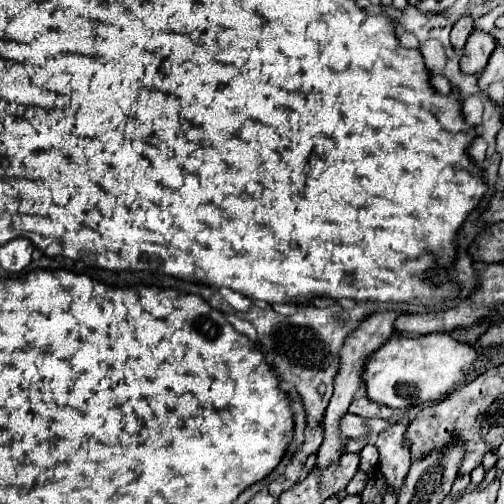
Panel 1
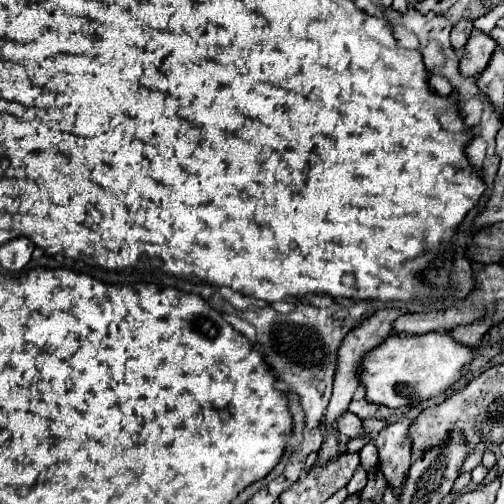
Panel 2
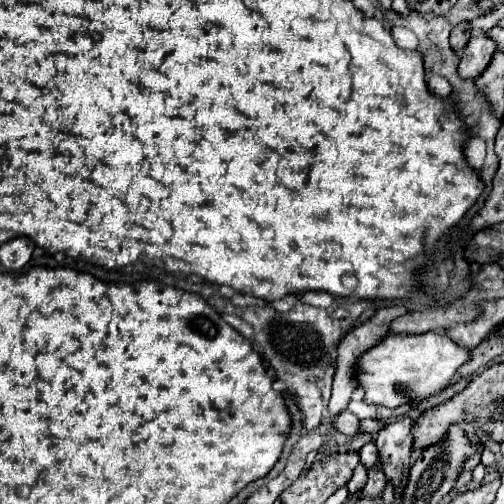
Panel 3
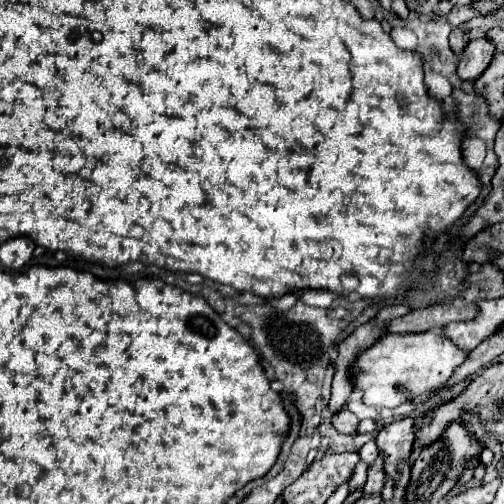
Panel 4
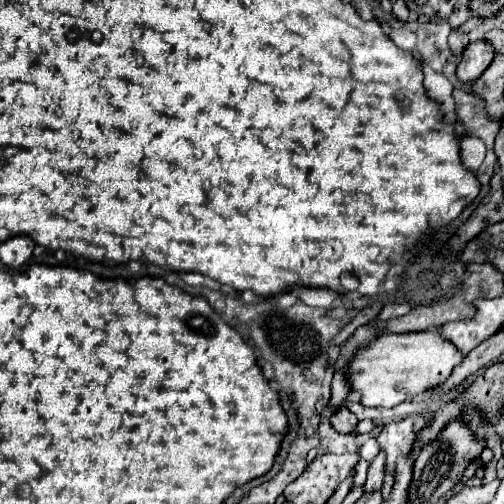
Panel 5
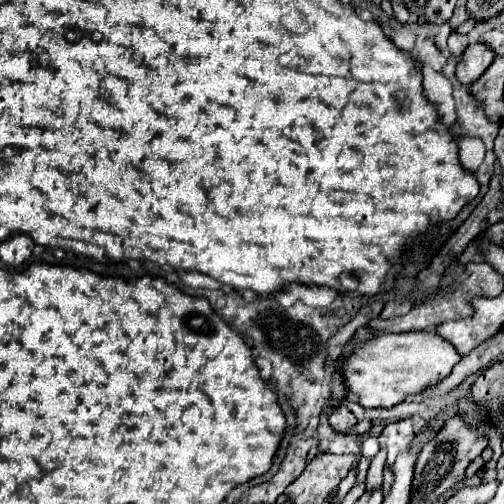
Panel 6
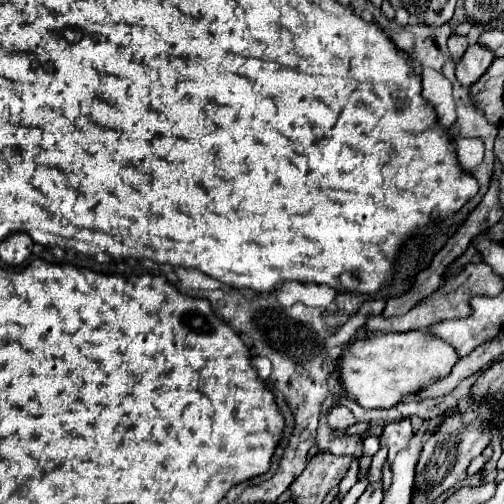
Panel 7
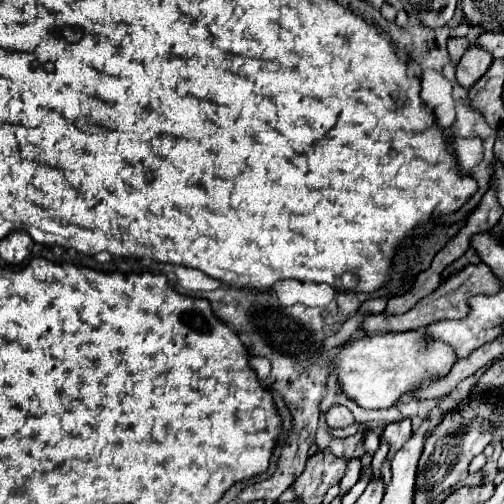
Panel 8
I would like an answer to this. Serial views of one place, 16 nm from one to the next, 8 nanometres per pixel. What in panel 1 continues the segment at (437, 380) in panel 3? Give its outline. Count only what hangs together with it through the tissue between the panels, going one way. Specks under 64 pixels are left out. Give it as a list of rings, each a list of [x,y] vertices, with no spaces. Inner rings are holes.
[[[426,334],[418,338],[398,336],[390,338],[368,358],[362,378],[370,400],[392,408],[414,408],[424,402],[438,402],[456,392],[474,374],[476,360],[480,360],[476,348],[458,342],[450,334]]]

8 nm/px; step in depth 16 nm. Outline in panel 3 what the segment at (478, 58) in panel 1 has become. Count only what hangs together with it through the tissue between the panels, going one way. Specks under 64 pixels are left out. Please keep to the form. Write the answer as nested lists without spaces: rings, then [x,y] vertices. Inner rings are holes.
[[[486,34],[472,36],[460,56],[460,66],[458,66],[460,76],[462,78],[480,76],[484,72],[484,68],[488,66],[494,50],[496,50],[496,44]]]

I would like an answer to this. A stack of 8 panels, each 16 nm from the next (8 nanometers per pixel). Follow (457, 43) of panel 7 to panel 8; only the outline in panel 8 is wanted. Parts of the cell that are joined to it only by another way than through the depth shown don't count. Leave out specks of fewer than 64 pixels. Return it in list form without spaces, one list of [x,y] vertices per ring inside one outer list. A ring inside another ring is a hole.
[[[450,38],[448,40],[448,52],[450,52],[450,58],[452,58],[452,62],[456,64],[460,58],[462,58],[462,54],[464,54],[464,50],[468,48],[468,40],[466,38]]]

